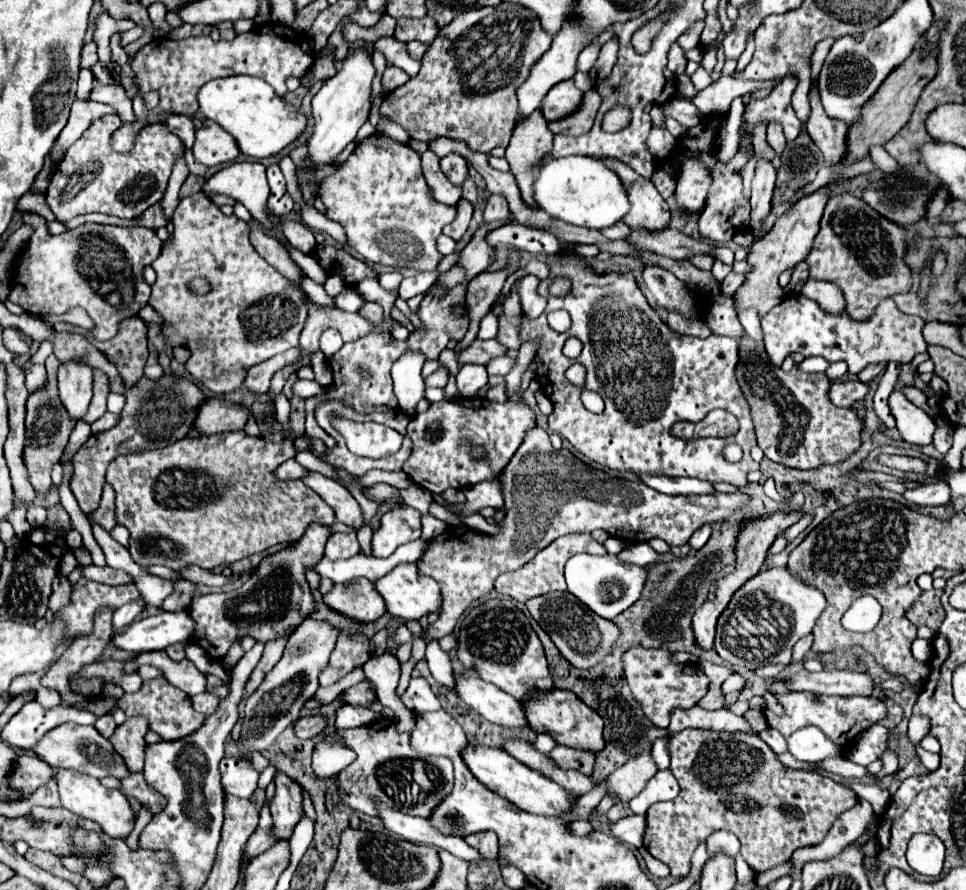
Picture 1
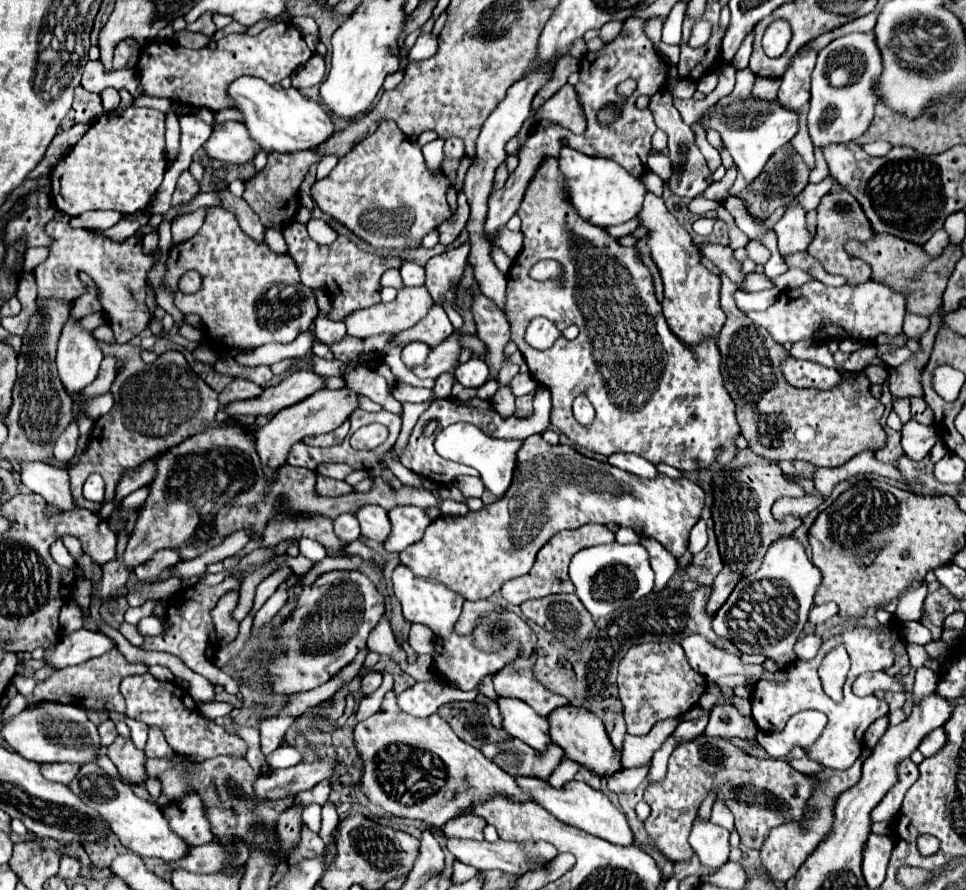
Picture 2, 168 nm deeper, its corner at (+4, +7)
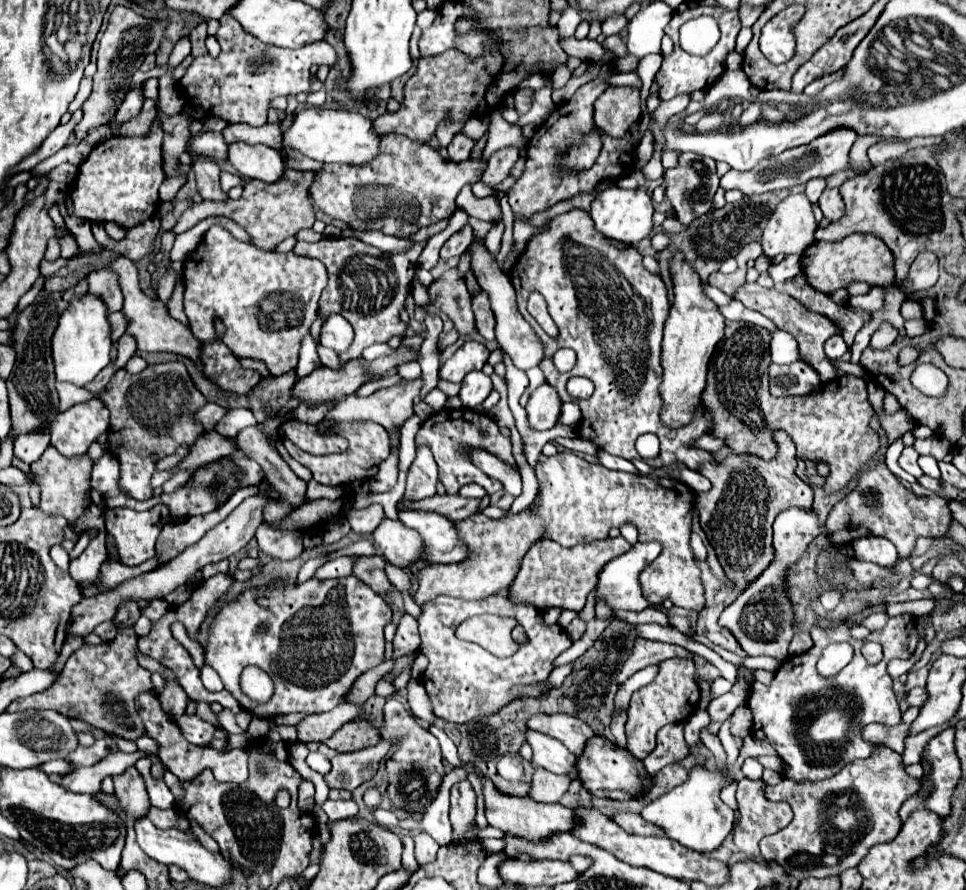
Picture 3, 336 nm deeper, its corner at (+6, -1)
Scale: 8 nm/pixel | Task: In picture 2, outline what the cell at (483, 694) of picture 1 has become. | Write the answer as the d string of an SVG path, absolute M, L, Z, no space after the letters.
M498 697L496 703L502 715L504 731L510 737L524 741L538 751L546 749L550 737L548 737L548 721L544 717L540 717L524 701L516 701L512 697Z

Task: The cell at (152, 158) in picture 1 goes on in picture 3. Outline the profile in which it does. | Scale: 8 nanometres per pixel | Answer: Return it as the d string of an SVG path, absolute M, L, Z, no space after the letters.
M154 121L150 137L112 137L94 147L90 157L80 165L74 189L70 191L70 197L74 201L74 213L88 221L102 221L102 223L114 221L124 229L136 227L156 213L160 201L158 187L162 185L164 177L166 175L162 169L162 129L160 123Z

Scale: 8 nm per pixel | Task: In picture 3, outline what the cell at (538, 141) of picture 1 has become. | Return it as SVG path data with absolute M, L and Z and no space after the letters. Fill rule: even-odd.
M572 209L556 215L550 221L550 229L528 243L524 255L512 265L510 281L516 289L518 311L544 343L546 359L540 363L540 369L546 381L556 387L562 401L574 401L582 409L580 437L594 441L602 451L632 461L640 457L636 439L644 433L656 433L660 439L660 455L648 459L648 465L654 469L680 461L696 471L702 463L712 461L708 451L688 447L690 441L710 433L710 415L706 409L700 409L688 427L676 431L664 427L660 421L660 345L670 301L664 281L644 269L638 249L618 251L594 229L594 221L586 211ZM532 291L538 291L546 299L548 313L560 329L558 339L548 337L526 311L526 301ZM562 347L576 351L576 365L568 373L560 373L552 363L552 355ZM574 375L586 377L596 385L590 399L574 399L568 395L566 381Z

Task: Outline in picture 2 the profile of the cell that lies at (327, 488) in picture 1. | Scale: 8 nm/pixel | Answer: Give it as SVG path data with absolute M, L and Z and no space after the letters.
M360 505L360 509L356 509L354 515L358 517L364 537L382 543L390 535L388 511L380 509L380 505Z

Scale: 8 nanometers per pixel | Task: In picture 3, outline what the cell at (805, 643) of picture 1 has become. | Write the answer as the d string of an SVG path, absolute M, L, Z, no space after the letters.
M826 591L826 593L820 595L820 603L824 605L826 611L832 611L840 603L840 599L842 599L840 591Z

